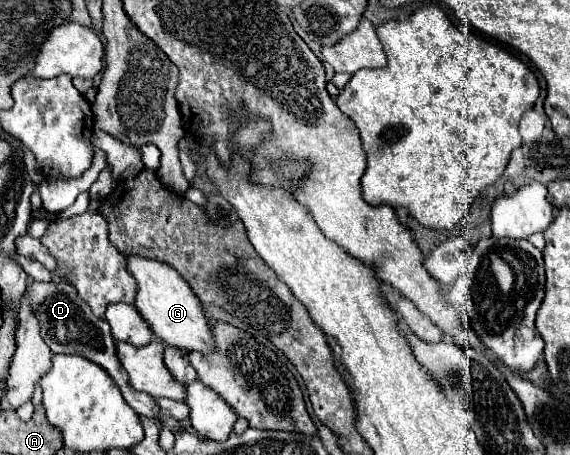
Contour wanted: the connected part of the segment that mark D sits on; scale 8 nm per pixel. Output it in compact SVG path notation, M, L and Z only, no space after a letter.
M34 281L28 285L28 297L36 311L36 317L40 319L42 339L52 349L52 353L76 353L76 355L82 355L82 357L98 363L112 375L116 385L122 389L126 403L138 415L142 415L142 417L158 415L158 405L156 405L154 397L146 395L144 391L134 391L134 387L130 387L130 381L126 379L126 371L122 371L122 363L118 363L118 357L116 357L116 347L114 347L116 341L110 333L110 325L106 323L106 319L100 319L92 313L90 305L78 297L76 289L70 283Z

